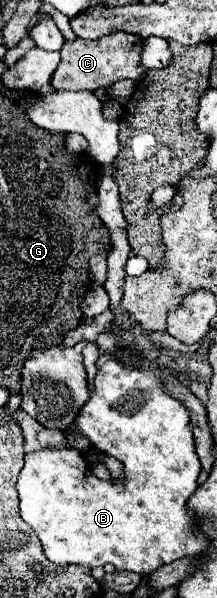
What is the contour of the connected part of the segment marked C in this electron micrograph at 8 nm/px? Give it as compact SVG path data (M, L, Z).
M116 31L112 35L104 35L104 39L96 39L96 41L88 41L88 39L66 41L60 49L62 61L56 69L56 73L52 75L52 85L56 89L68 89L68 91L82 91L82 89L96 91L102 87L112 87L120 79L132 79L134 83L138 83L138 79L144 79L144 75L148 73L148 69L140 61L142 47L144 47L144 39L140 39L138 35L128 35L126 31Z

